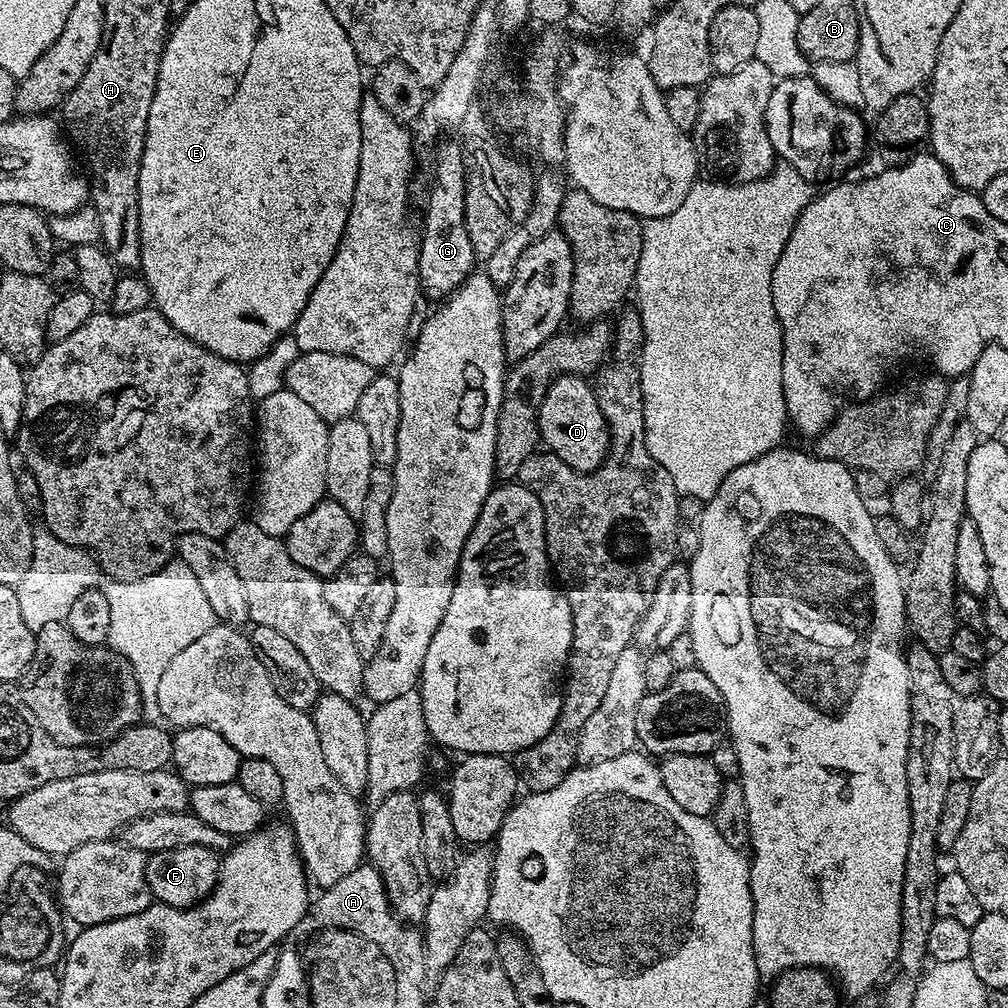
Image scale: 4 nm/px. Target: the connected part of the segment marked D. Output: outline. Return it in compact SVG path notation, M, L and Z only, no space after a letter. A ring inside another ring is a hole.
M583 375L557 376L548 387L538 410L538 430L543 447L557 456L575 472L593 472L604 465L608 457L608 420L598 406L596 389Z

